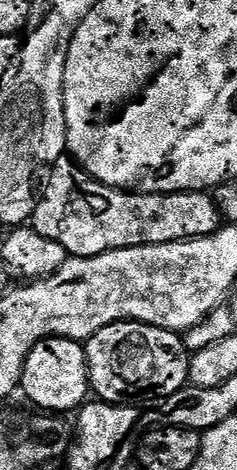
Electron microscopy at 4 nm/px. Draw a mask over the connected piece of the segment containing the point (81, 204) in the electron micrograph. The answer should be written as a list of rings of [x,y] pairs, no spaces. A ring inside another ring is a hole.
[[[71,158],[57,160],[51,172],[48,185],[39,193],[30,227],[58,241],[69,257],[101,256],[119,248],[197,240],[221,231],[220,207],[207,191],[125,192],[98,182]]]

